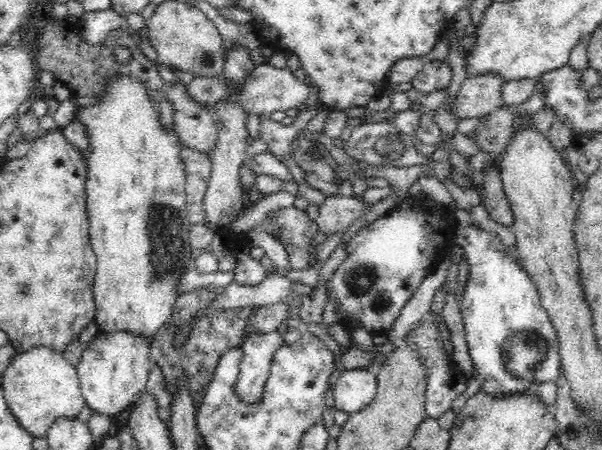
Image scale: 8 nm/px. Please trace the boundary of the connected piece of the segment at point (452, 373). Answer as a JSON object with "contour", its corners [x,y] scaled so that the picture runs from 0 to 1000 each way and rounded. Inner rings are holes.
{"contour":[[[711,693],[711,704],[701,707],[698,716],[691,716],[691,724],[674,742],[676,762],[691,762],[698,793],[701,793],[701,811],[708,811],[708,893],[706,909],[711,927],[731,929],[734,920],[744,916],[751,907],[751,893],[774,871],[777,862],[777,840],[766,829],[757,807],[751,802],[748,789],[738,784],[734,762],[731,762],[728,744],[728,722],[719,698]]]}

